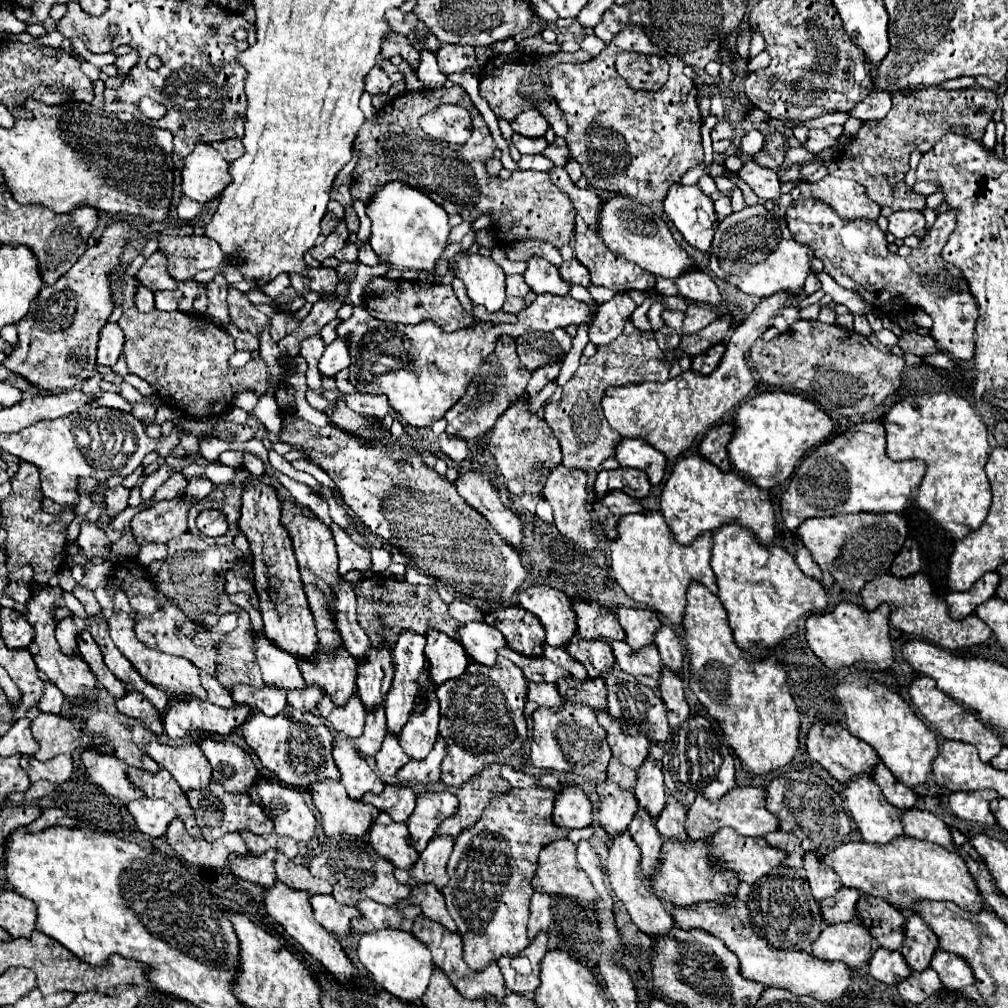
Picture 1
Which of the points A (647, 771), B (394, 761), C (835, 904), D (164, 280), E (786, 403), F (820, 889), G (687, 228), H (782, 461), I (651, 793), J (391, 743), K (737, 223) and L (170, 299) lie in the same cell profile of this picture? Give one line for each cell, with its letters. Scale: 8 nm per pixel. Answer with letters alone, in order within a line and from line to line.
A I
B J
C
D
E H
F
G
K
L

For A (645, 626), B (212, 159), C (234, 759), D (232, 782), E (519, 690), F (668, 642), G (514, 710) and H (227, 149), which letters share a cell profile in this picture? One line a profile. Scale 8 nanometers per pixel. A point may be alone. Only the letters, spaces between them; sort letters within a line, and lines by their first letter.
A
B
C D
E G
F
H

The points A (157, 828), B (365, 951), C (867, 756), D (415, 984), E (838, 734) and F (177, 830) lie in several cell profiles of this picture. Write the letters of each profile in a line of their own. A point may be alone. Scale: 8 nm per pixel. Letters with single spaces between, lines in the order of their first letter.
A
B D
C E
F

